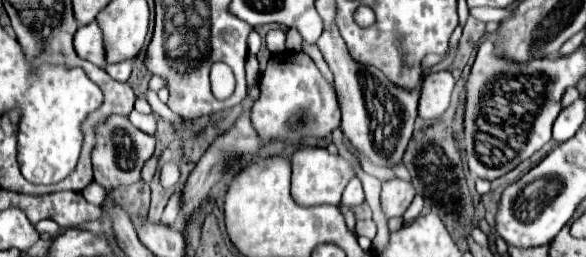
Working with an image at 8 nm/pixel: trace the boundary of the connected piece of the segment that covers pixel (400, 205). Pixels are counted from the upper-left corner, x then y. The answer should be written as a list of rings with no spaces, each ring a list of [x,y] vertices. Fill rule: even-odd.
[[[390,180],[382,184],[380,206],[386,218],[402,216],[414,198],[414,186],[404,180]]]

